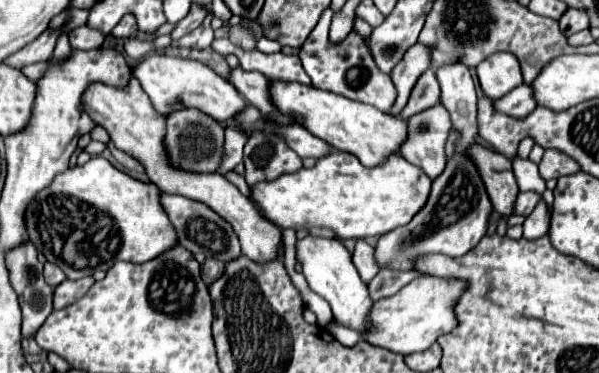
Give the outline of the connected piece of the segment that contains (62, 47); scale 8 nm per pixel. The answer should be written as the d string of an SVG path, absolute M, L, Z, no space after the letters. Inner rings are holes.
M62 31L58 41L56 41L56 49L54 49L54 57L52 59L56 59L56 61L66 59L70 55L70 51L72 51L72 47L68 43L68 31Z

